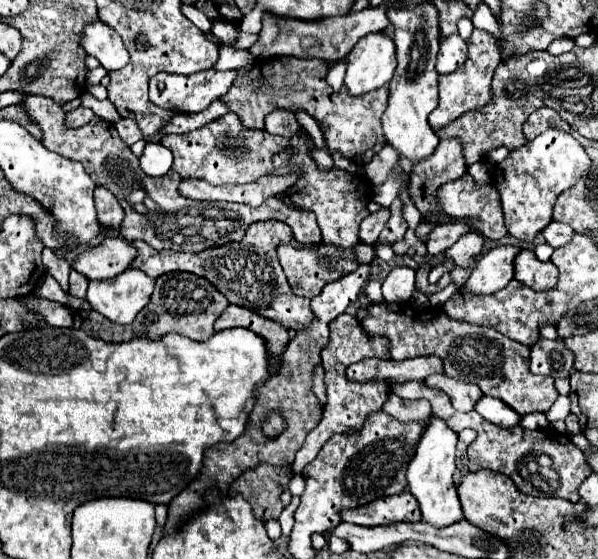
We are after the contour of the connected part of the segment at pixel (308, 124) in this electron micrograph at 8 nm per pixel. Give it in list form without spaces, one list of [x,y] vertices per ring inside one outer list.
[[[303,111],[295,113],[295,116],[302,128],[304,128],[311,135],[315,145],[319,148],[328,151],[323,133],[320,130],[316,120]]]

